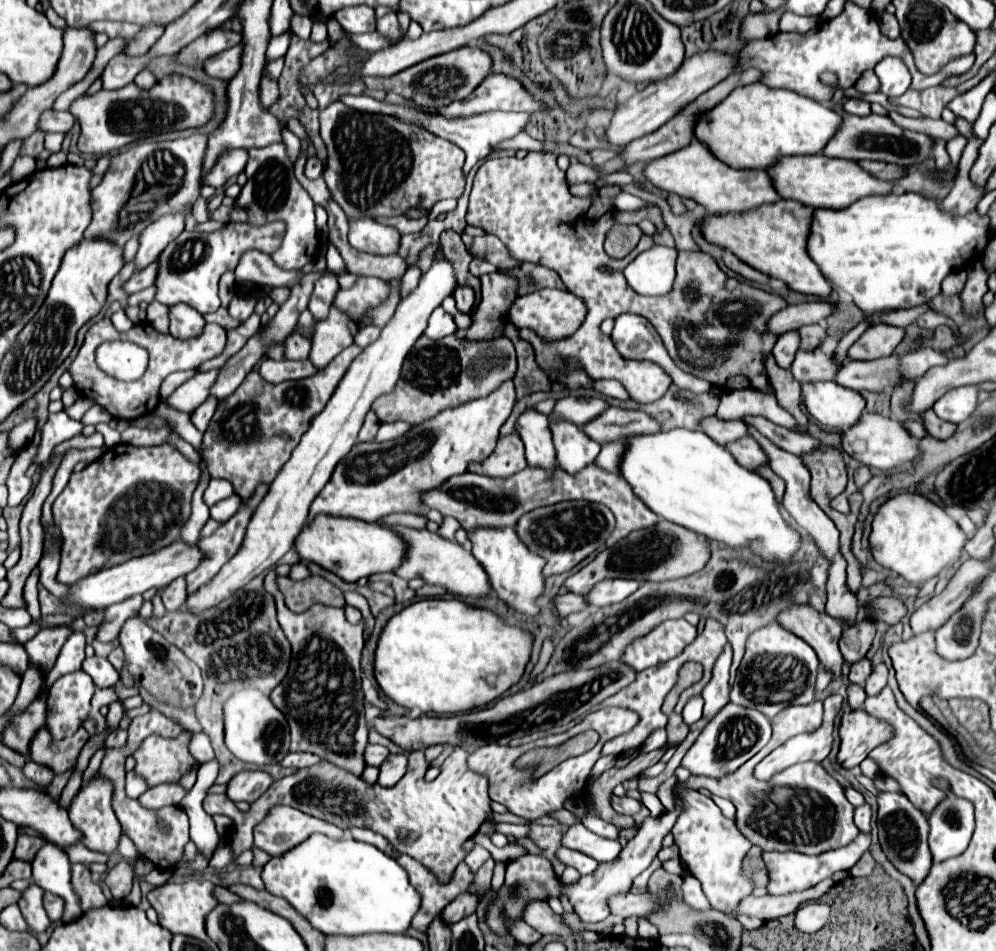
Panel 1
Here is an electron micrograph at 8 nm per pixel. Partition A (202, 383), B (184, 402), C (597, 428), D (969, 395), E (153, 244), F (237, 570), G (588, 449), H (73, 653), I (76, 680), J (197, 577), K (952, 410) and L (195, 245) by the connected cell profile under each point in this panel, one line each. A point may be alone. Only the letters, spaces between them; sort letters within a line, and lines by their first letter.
A B
C
D K
E
F
G
H
I
J
L

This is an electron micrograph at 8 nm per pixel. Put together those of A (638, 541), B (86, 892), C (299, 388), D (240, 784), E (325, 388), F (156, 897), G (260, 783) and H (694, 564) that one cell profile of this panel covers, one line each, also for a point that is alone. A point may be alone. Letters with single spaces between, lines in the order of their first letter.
A H
B
C E
D G
F

